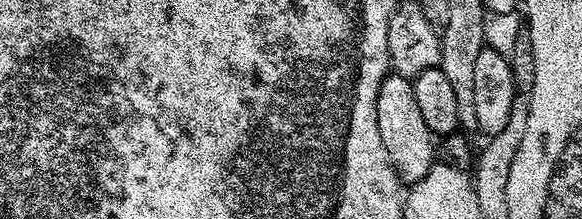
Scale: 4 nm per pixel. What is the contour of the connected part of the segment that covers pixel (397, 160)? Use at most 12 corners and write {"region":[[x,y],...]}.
{"region":[[386,74],[377,95],[383,150],[398,180],[419,183],[435,137],[410,77]]}

